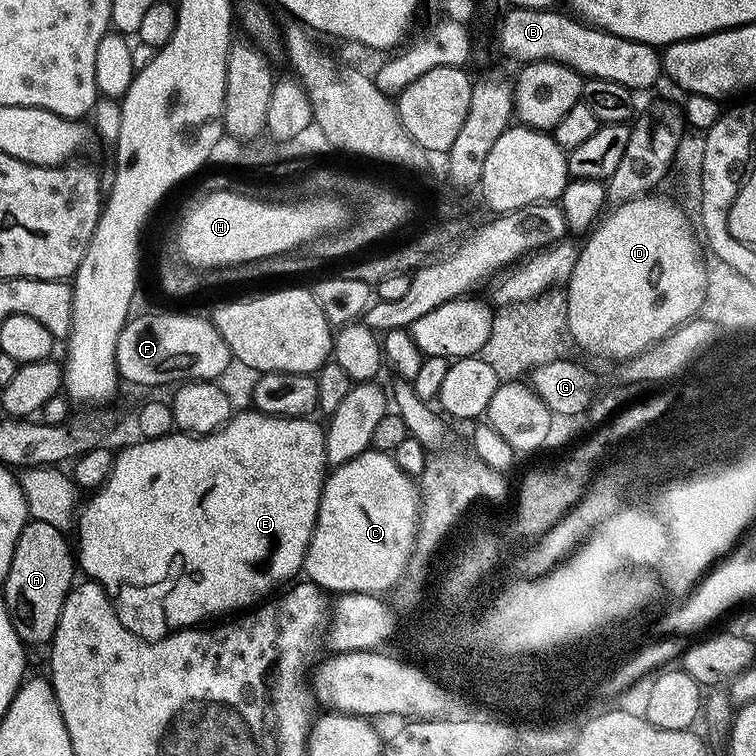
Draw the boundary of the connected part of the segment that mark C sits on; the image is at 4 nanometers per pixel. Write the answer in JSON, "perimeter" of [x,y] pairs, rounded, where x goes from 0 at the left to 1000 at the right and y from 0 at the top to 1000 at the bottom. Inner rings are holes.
{"perimeter":[[[488,595],[474,601],[468,606],[463,606],[455,614],[443,615],[429,631],[429,647],[423,655],[418,694],[415,696],[413,710],[407,718],[407,726],[402,734],[401,761],[407,761],[403,763],[406,763],[411,771],[419,772],[422,778],[434,786],[454,786],[456,783],[493,784],[497,778],[508,778],[508,774],[519,772],[520,767],[524,767],[524,763],[529,761],[530,753],[534,750],[534,738],[538,734],[540,721],[548,716],[549,698],[553,696],[554,672],[556,647],[552,636],[534,626],[513,598]]]}

